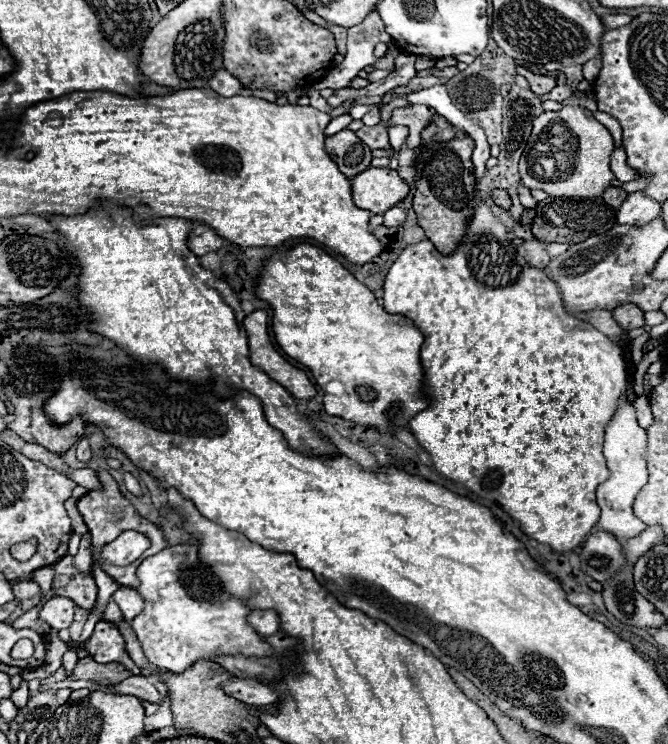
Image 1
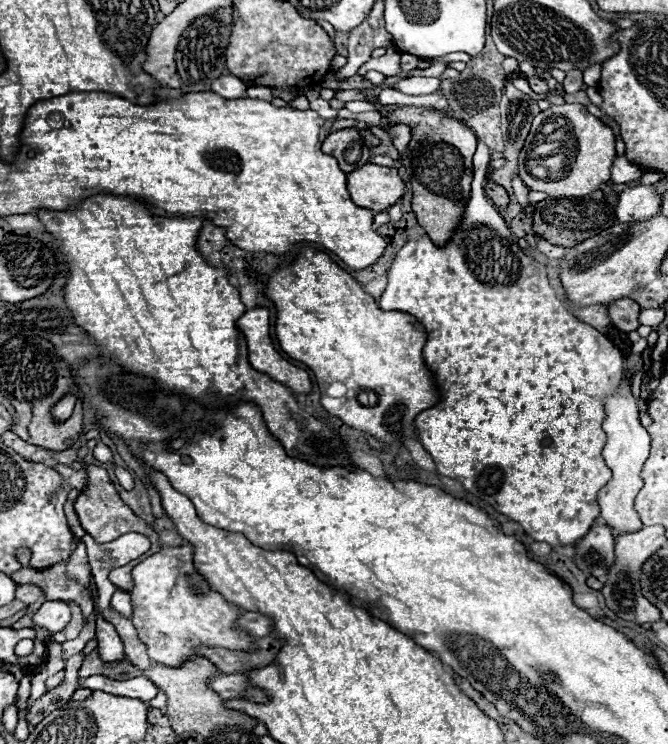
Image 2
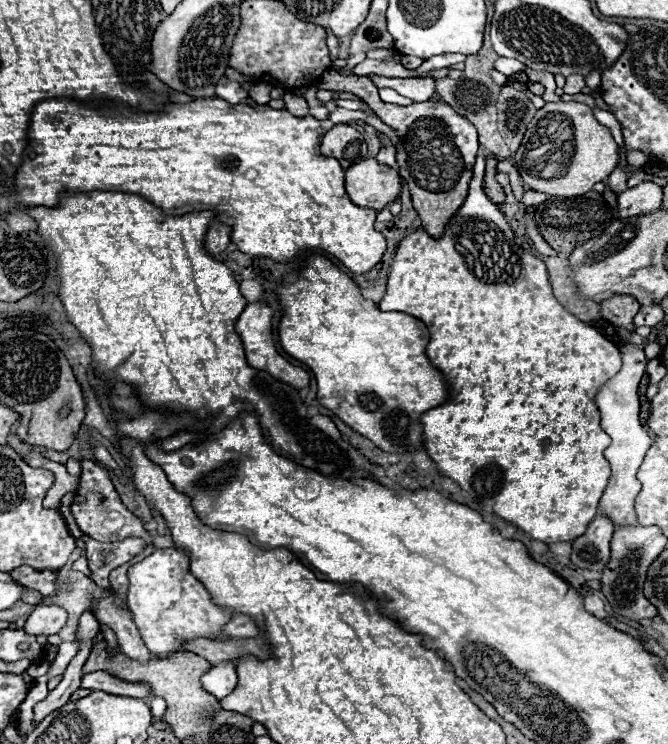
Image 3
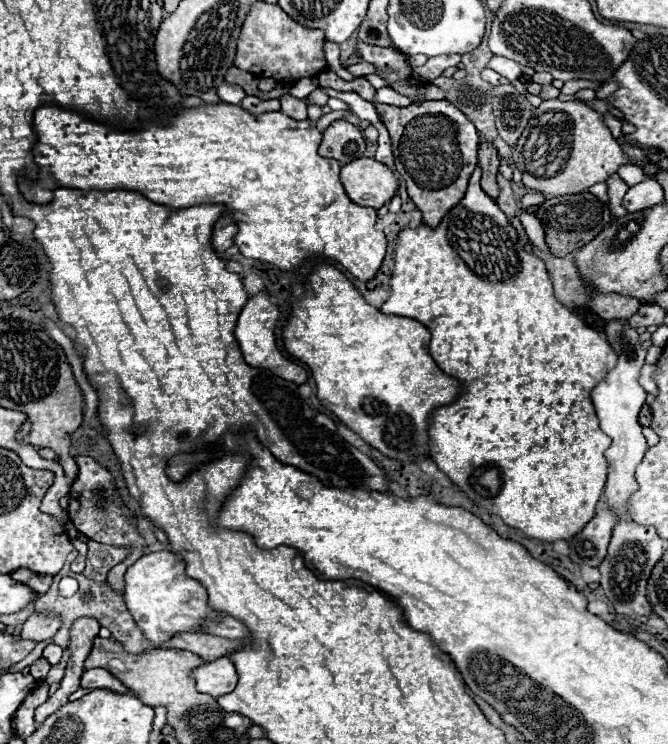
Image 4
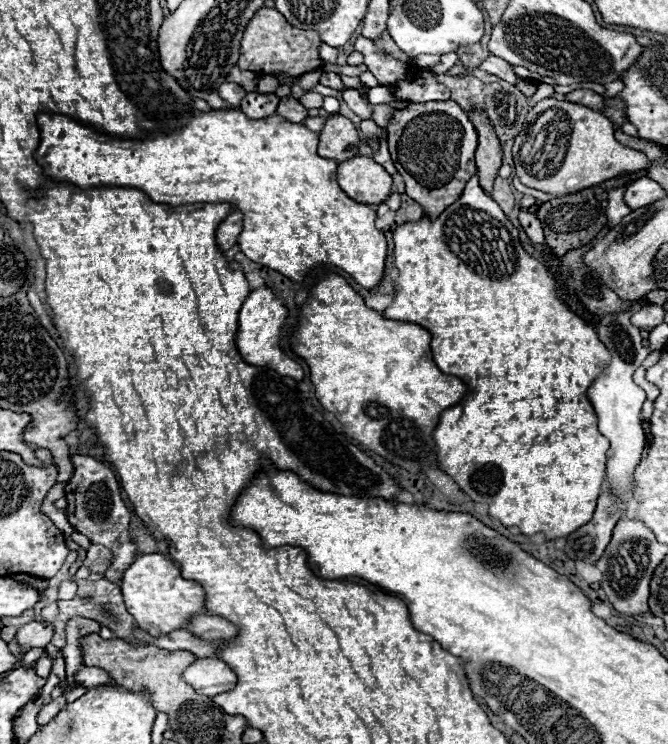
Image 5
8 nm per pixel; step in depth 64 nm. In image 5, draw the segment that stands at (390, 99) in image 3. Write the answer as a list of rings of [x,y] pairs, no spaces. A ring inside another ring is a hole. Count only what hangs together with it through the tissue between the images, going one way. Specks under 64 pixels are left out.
[[[390,86],[370,88],[368,100],[370,100],[370,104],[388,104],[392,108],[402,108],[402,106],[408,104],[408,102],[400,102],[400,98],[392,98],[392,88]]]

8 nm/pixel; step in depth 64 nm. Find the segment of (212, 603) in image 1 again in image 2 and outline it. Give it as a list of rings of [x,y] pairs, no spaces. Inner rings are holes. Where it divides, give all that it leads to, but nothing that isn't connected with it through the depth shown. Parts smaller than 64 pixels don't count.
[[[190,544],[162,548],[148,556],[132,570],[132,578],[132,622],[152,662],[178,668],[188,658],[198,656],[196,646],[220,646],[228,650],[252,650],[256,646],[252,636],[236,628],[242,610],[226,602],[220,592],[212,590],[194,568],[194,548]]]

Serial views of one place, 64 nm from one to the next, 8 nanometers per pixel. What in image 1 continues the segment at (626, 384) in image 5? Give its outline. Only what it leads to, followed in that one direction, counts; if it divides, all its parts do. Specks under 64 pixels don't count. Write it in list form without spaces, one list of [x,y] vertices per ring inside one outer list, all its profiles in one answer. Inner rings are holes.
[[[622,400],[622,404],[616,410],[614,420],[606,428],[604,456],[606,456],[606,462],[608,462],[610,476],[596,490],[598,506],[602,508],[602,516],[596,524],[596,530],[608,530],[608,534],[612,534],[620,542],[624,542],[624,538],[632,538],[632,534],[640,534],[640,530],[646,528],[646,524],[640,522],[632,512],[632,502],[634,502],[636,494],[648,482],[646,460],[642,458],[644,448],[646,448],[646,430],[638,426],[634,406],[626,400]]]

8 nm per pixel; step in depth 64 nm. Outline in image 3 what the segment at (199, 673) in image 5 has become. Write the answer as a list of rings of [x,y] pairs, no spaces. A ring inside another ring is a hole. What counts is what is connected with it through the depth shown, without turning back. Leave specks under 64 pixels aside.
[[[228,662],[210,668],[202,676],[202,688],[214,694],[218,700],[232,694],[236,686],[238,686],[238,674],[236,674],[234,664],[228,664]]]

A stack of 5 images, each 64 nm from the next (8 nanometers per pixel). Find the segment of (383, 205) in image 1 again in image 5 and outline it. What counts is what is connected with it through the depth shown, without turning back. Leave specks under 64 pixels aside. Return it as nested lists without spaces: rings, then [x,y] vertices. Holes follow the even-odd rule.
[[[358,156],[338,164],[338,184],[356,202],[382,204],[392,194],[392,176],[372,158]]]

